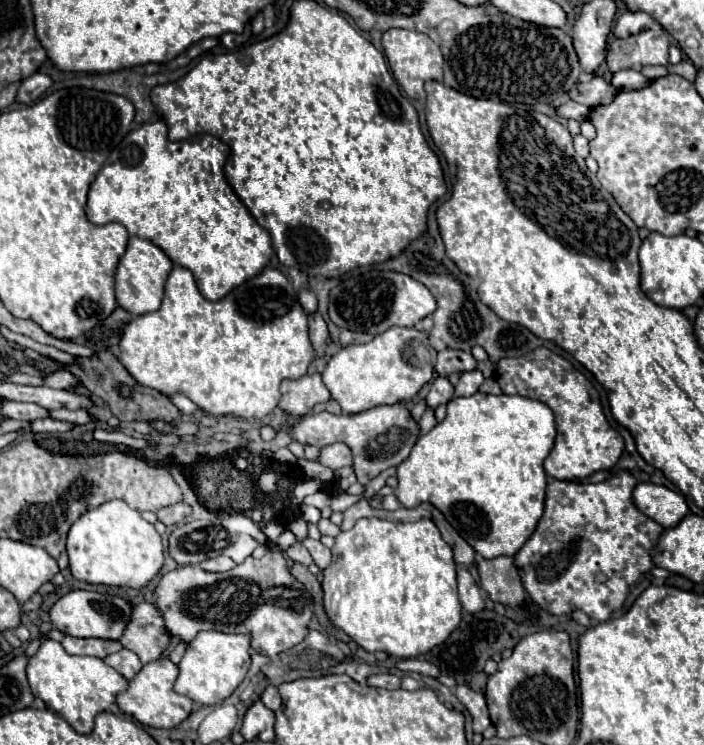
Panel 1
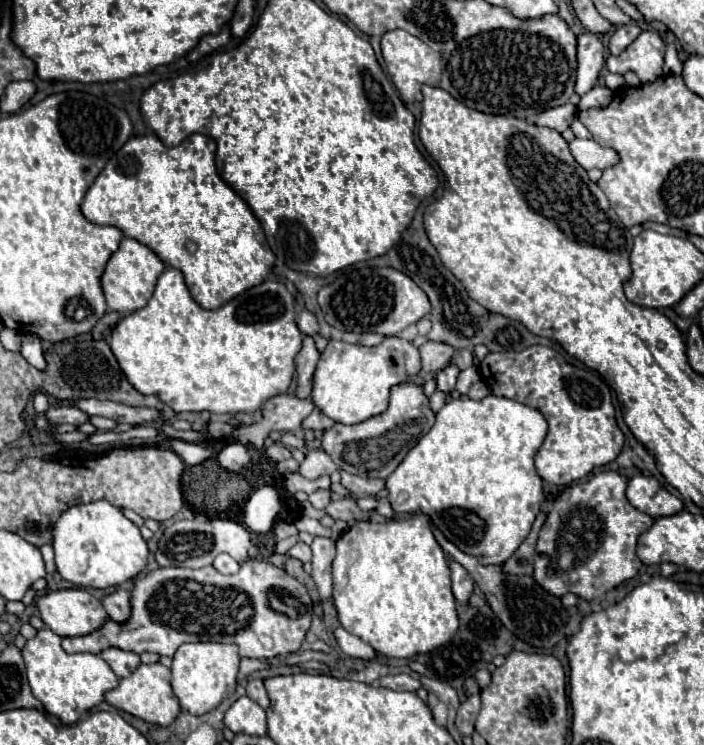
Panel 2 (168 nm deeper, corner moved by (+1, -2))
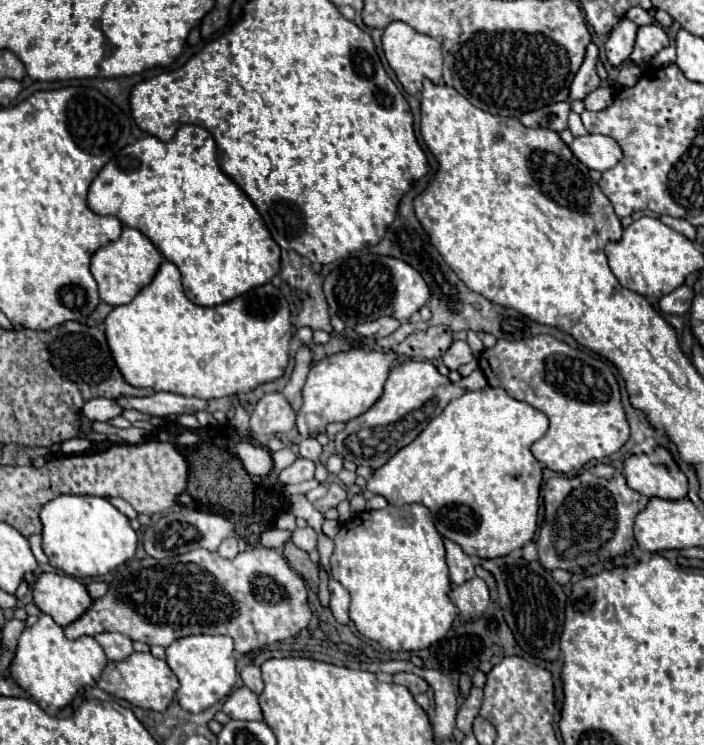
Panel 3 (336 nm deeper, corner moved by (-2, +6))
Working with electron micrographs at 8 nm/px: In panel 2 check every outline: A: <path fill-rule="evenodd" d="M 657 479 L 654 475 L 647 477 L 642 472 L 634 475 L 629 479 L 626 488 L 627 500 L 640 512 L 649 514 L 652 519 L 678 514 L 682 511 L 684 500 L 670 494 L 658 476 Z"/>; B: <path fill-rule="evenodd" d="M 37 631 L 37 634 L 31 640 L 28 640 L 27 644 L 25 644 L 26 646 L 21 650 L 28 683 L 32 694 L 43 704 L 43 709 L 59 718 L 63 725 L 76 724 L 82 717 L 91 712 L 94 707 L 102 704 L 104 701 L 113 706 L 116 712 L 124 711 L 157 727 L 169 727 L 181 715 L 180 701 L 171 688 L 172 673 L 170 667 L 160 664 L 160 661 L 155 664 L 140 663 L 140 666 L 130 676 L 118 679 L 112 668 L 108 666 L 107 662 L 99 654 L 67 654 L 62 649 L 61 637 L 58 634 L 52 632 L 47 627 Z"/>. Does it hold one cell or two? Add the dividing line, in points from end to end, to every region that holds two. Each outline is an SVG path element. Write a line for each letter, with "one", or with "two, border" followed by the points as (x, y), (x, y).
A: one
B: two, border (120, 679), (117, 685), (103, 696), (105, 700)

